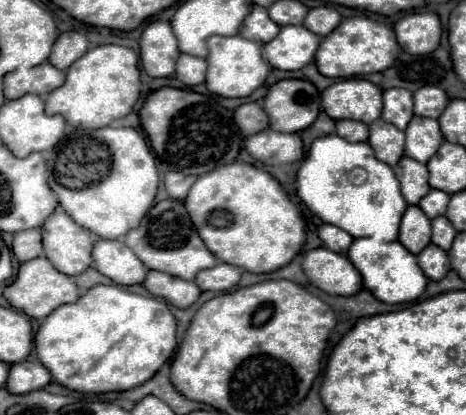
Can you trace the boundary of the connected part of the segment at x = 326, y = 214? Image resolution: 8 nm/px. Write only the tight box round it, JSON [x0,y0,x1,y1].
[297,135,407,241]

